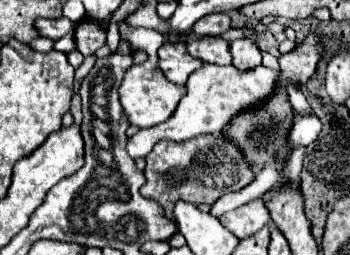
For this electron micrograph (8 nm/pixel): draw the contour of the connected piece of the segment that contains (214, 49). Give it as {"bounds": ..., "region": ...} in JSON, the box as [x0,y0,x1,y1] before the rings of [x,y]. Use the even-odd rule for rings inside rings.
{"bounds":[187,36,231,64],"region":[[[205,36],[199,40],[189,40],[187,42],[187,52],[203,62],[213,62],[213,64],[231,64],[231,52],[229,52],[229,42],[219,38],[219,36]]]}

